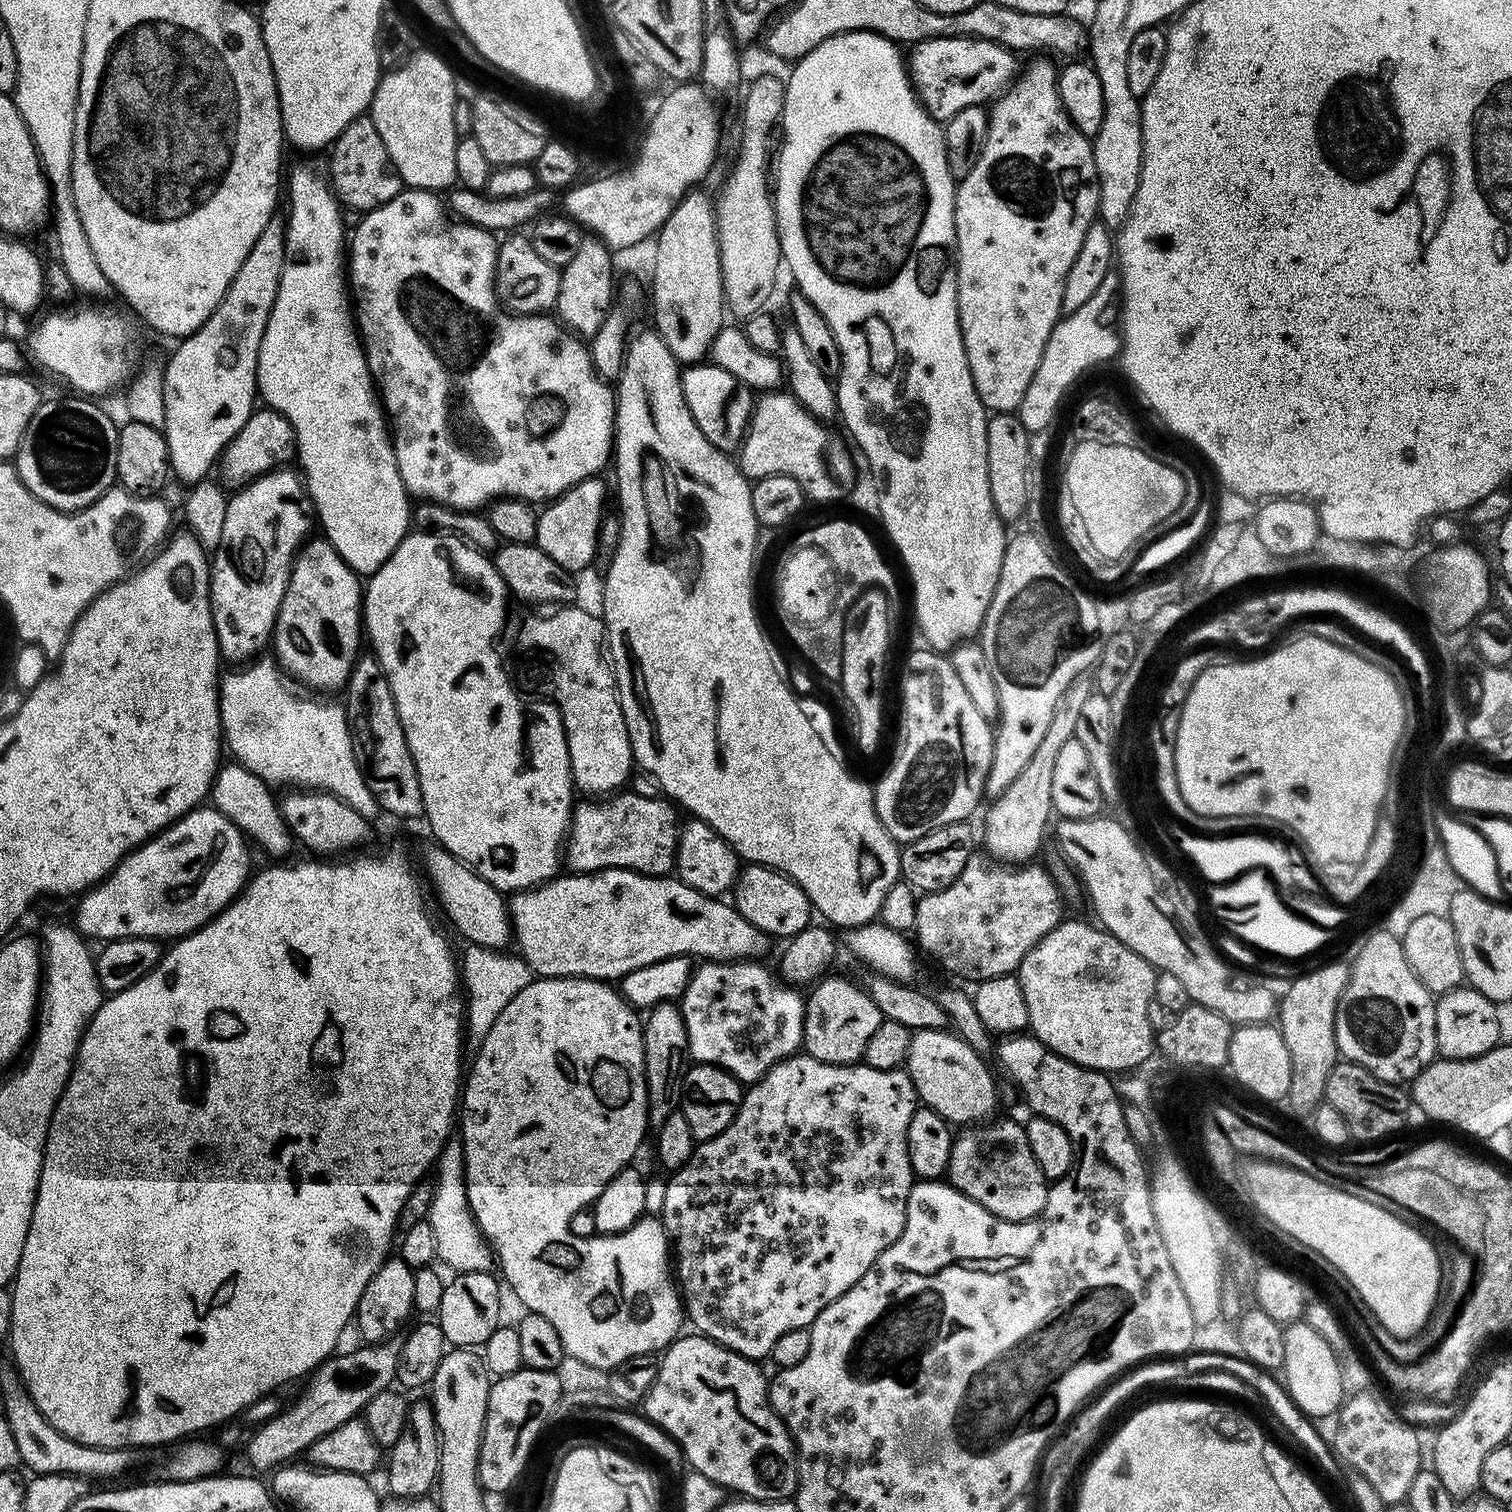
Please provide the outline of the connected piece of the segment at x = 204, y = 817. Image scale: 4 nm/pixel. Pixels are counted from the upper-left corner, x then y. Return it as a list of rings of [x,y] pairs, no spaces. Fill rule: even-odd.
[[[211,806],[195,808],[146,841],[141,848],[134,849],[105,880],[83,893],[76,908],[75,927],[82,937],[93,936],[99,942],[147,936],[189,936],[220,915],[227,904],[243,893],[250,879],[247,846],[240,829],[234,827],[222,813]]]

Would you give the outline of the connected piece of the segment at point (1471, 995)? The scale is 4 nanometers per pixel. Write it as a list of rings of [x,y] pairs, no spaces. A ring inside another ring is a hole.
[[[1461,986],[1443,993],[1434,1010],[1436,1051],[1445,1060],[1478,1058],[1501,1043],[1497,1001],[1486,998],[1477,988]]]

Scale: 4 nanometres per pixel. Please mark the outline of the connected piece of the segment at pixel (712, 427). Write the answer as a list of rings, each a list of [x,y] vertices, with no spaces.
[[[711,362],[687,365],[680,376],[683,398],[706,440],[720,452],[733,453],[747,431],[752,417],[754,394],[750,387],[739,382],[730,372]]]

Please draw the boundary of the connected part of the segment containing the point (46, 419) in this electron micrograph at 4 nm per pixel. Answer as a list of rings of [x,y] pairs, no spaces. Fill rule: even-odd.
[[[72,398],[76,400],[48,400],[45,399],[38,406],[38,410],[34,410],[34,418],[30,418],[30,426],[26,426],[26,434],[22,438],[20,448],[14,457],[14,467],[16,473],[20,475],[20,480],[30,490],[30,494],[34,494],[42,502],[46,502],[51,508],[57,508],[60,512],[73,513],[80,511],[81,508],[89,508],[92,503],[99,498],[103,492],[108,491],[117,483],[116,467],[118,466],[118,434],[120,433],[117,421],[112,421],[102,409],[99,403],[93,402],[88,398]]]

